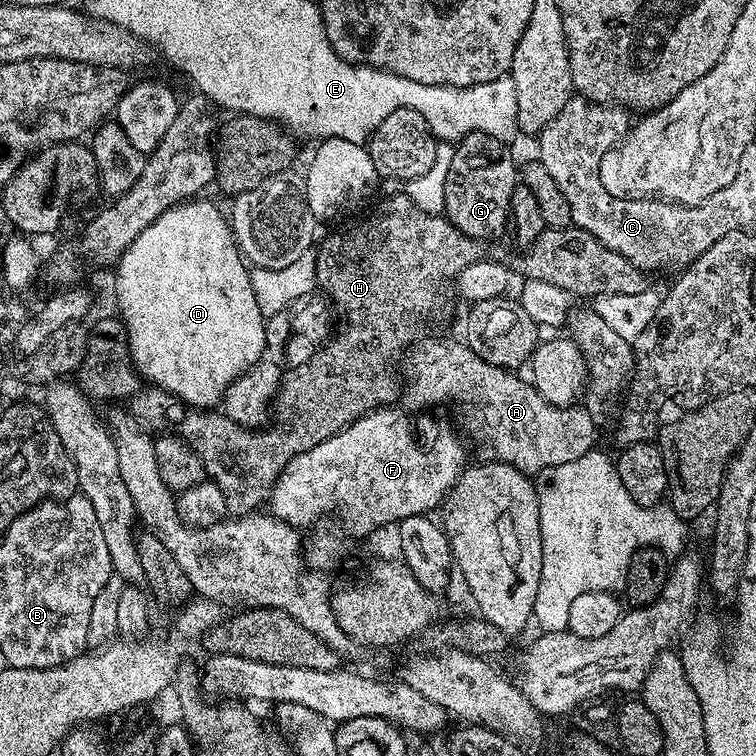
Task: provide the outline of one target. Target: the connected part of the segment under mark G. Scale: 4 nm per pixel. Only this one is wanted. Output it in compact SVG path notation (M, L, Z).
M485 132L466 134L452 148L443 215L462 234L481 242L505 235L508 226L510 194L514 194L518 183L518 164L516 168L508 148L505 141Z

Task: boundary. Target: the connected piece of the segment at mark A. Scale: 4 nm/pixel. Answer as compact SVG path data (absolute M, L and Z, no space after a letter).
M420 338L415 341L407 349L406 359L402 364L402 376L406 381L406 387L402 392L403 403L408 403L409 409L412 408L428 408L431 404L465 404L470 411L465 414L464 420L468 423L468 432L489 452L489 457L495 458L501 464L509 464L514 466L519 470L519 472L525 474L539 474L546 468L553 468L554 466L562 466L562 462L578 462L578 458L583 456L588 456L591 453L591 448L596 444L596 428L598 428L597 421L590 418L590 414L583 406L569 406L566 408L559 408L557 404L551 404L546 402L546 398L542 398L542 394L538 394L538 390L533 388L531 383L527 379L519 380L517 373L515 371L509 370L507 368L499 368L493 364L488 364L482 358L478 358L478 354L474 354L468 349L465 344L460 343L459 339L451 338L452 340L424 340L425 338Z

